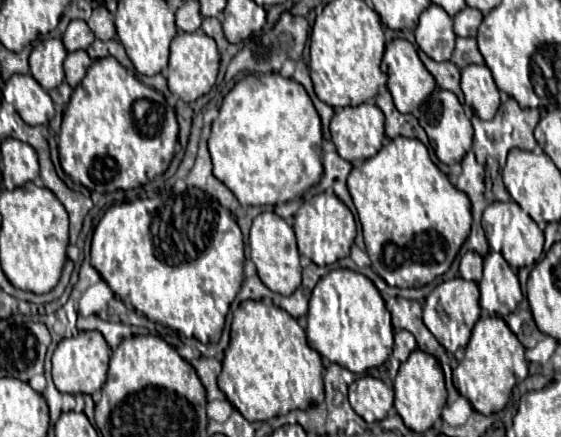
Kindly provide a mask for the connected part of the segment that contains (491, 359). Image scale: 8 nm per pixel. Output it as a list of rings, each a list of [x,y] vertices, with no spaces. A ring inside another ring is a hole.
[[[484,317],[484,319],[478,319],[478,323],[474,325],[464,359],[458,363],[458,367],[454,371],[454,387],[458,389],[458,393],[462,397],[466,397],[472,403],[472,407],[478,413],[492,415],[506,407],[514,385],[524,381],[524,377],[528,373],[525,347],[510,331],[510,327],[500,317]],[[512,363],[514,363],[514,367],[512,367]]]

